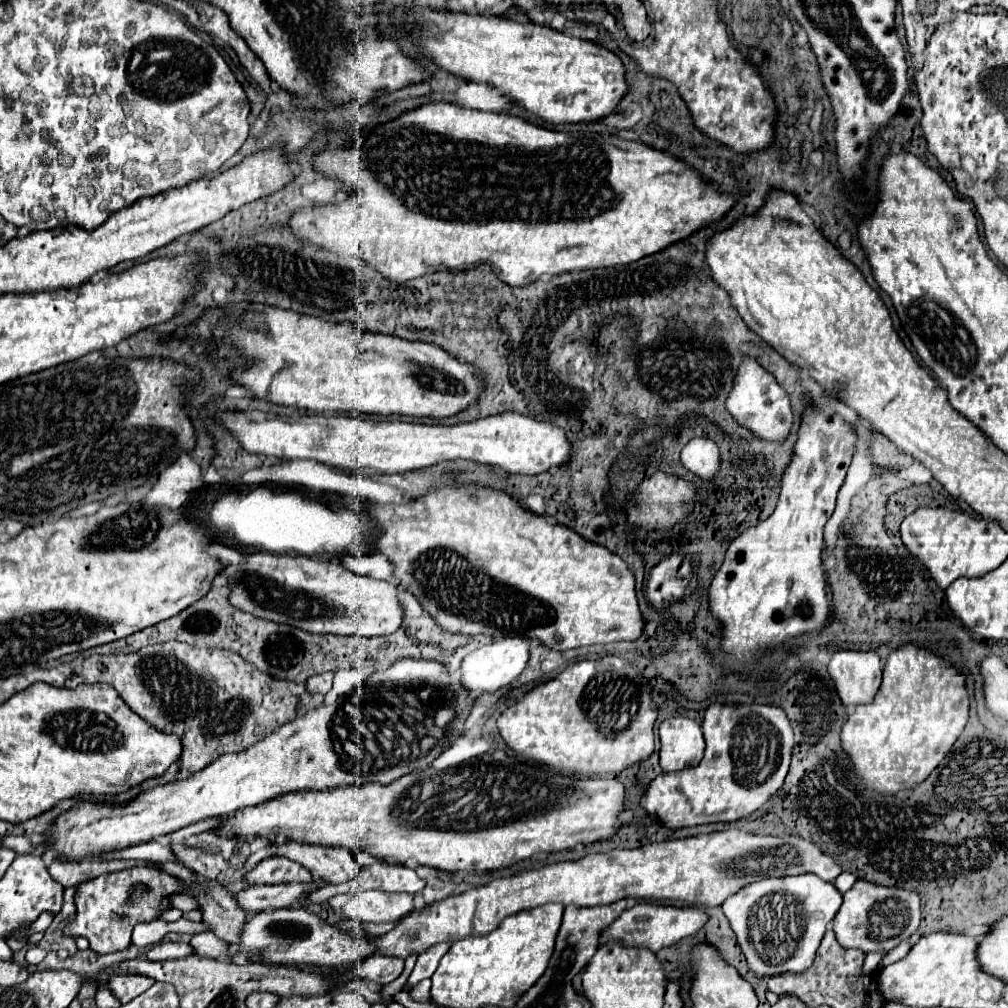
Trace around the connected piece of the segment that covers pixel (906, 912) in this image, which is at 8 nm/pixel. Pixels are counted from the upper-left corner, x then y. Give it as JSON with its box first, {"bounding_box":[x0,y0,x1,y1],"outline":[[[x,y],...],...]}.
{"bounding_box":[834,879,920,953],"outline":[[[862,879],[856,881],[850,891],[844,893],[844,903],[834,917],[834,933],[836,933],[838,943],[846,945],[846,947],[856,947],[864,953],[894,949],[900,941],[908,939],[918,929],[918,925],[920,925],[920,897],[916,891],[898,889],[898,887],[884,887],[884,885],[862,881]]]}

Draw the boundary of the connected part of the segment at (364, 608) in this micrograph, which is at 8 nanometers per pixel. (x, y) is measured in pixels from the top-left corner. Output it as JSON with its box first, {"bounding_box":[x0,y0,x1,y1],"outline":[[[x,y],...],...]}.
{"bounding_box":[222,553,404,637],"outline":[[[252,553],[246,555],[246,563],[226,565],[222,573],[232,579],[230,601],[240,611],[248,611],[268,621],[286,623],[308,633],[362,637],[390,635],[400,629],[404,619],[396,585],[358,575],[344,569],[338,561],[320,563],[314,557]]]}

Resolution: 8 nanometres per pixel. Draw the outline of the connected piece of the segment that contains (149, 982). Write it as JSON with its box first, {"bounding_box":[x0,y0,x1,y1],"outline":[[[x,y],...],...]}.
{"bounding_box":[108,975,156,1003],"outline":[[[118,975],[114,977],[108,987],[114,991],[114,995],[122,1001],[122,1003],[130,1003],[134,997],[138,997],[140,993],[144,993],[148,987],[152,987],[156,981],[150,977],[142,977],[142,975]]]}

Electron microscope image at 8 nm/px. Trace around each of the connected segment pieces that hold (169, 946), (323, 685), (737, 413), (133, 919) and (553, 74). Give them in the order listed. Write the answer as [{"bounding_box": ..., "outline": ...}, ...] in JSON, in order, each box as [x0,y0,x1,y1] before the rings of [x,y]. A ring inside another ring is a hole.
[{"bounding_box":[148,943,192,961],"outline":[[[158,943],[148,953],[148,961],[164,961],[164,959],[180,959],[192,953],[192,947],[186,943]]]},{"bounding_box":[308,671,334,693],"outline":[[[328,671],[328,673],[322,673],[318,677],[312,677],[308,679],[308,691],[310,693],[328,693],[332,689],[332,679],[334,679],[334,673]]]},{"bounding_box":[726,357,792,443],"outline":[[[746,357],[738,369],[738,375],[734,379],[732,395],[726,401],[728,411],[738,421],[738,425],[750,429],[756,437],[772,443],[784,443],[792,429],[792,409],[788,395],[784,395],[784,389],[776,383],[776,379],[766,373],[754,359]]]},{"bounding_box":[62,867,184,955],"outline":[[[132,867],[116,873],[98,875],[92,881],[84,881],[82,885],[78,885],[74,895],[76,917],[62,929],[62,935],[86,937],[90,941],[90,949],[100,955],[122,951],[130,945],[134,925],[154,921],[160,917],[162,911],[172,909],[170,897],[178,893],[184,893],[184,883],[154,867]],[[138,885],[146,887],[146,893],[142,897],[132,895],[132,887]]]},{"bounding_box":[412,7,628,125],"outline":[[[422,7],[412,15],[432,21],[436,31],[448,29],[448,33],[436,33],[420,41],[420,47],[438,67],[472,83],[494,85],[516,105],[522,105],[544,121],[558,125],[604,119],[616,113],[628,91],[620,57],[598,43],[574,39],[532,21],[520,23],[506,17],[438,13]]]}]

